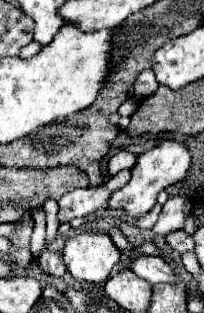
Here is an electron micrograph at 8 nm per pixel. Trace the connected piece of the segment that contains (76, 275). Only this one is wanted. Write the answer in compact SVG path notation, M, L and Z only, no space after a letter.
M79 233L65 241L63 263L75 281L103 283L121 261L121 253L107 235Z

